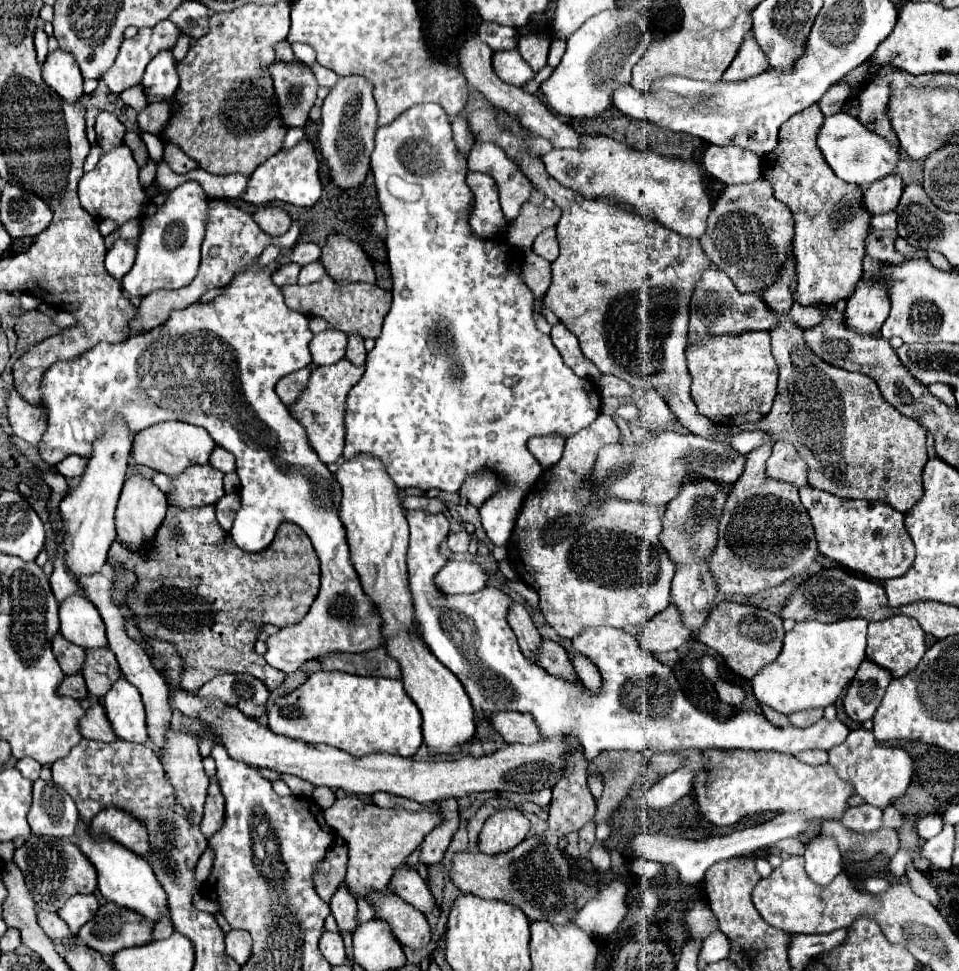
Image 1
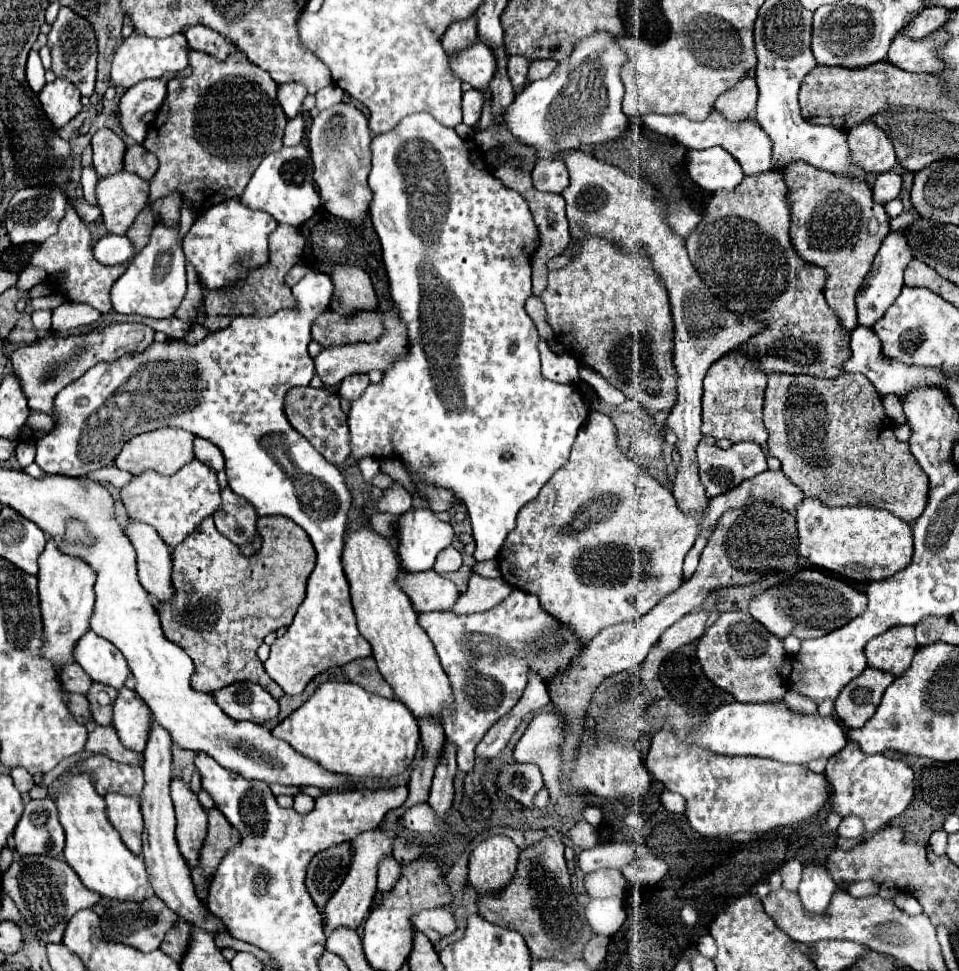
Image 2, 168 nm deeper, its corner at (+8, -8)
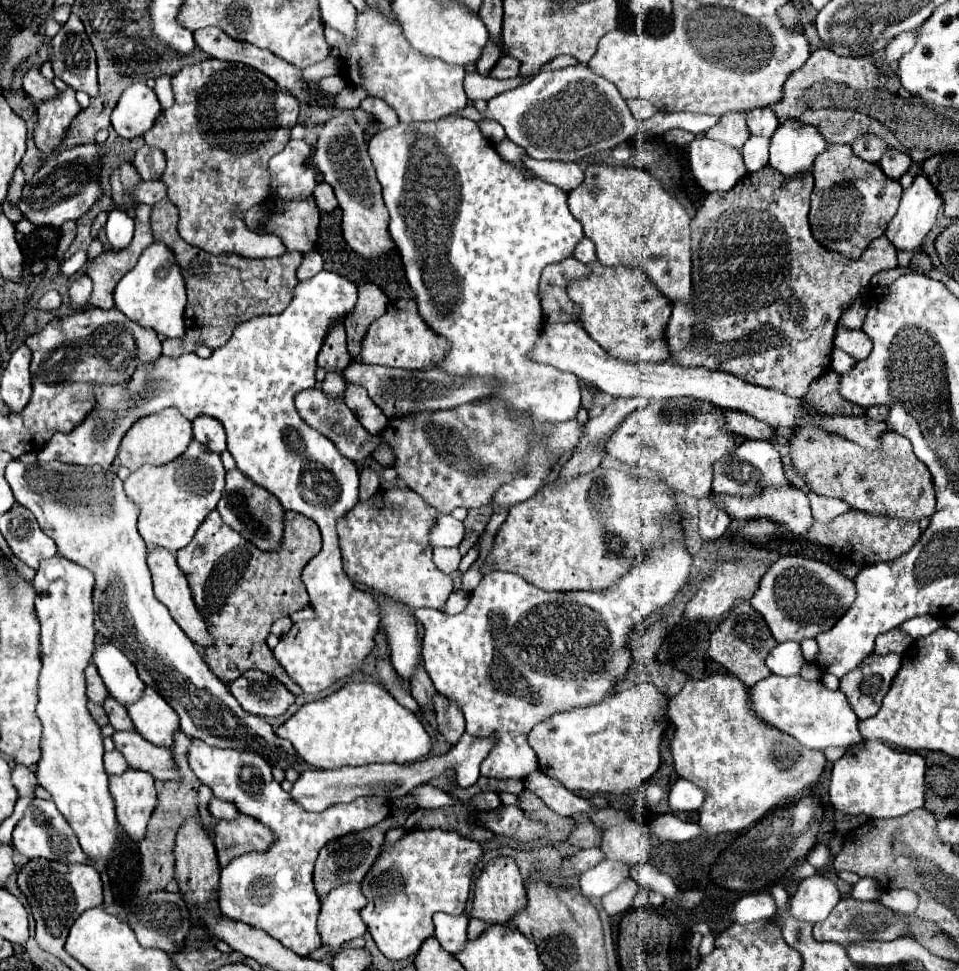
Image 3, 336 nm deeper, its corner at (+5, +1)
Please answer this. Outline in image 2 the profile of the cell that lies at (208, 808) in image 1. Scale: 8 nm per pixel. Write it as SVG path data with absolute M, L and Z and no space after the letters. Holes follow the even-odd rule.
M212 808L208 812L208 836L202 846L200 864L196 866L196 870L192 870L192 882L196 886L196 894L200 900L204 900L208 894L208 884L216 874L218 862L222 862L226 850L234 848L238 842L240 842L238 830L234 830L234 826L226 822L224 814L218 808Z

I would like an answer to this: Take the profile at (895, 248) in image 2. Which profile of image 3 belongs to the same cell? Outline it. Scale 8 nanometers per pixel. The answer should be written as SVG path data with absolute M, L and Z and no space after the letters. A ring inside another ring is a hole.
M923 173L915 175L913 185L903 193L897 215L885 229L885 237L897 251L915 251L931 231L939 207L941 197L937 197L929 179Z

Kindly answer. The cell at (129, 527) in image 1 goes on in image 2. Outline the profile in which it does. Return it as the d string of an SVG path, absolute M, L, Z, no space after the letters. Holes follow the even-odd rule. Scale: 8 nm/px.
M130 522L124 530L138 554L140 584L152 594L154 600L170 602L174 598L170 546L164 544L152 526L142 522Z

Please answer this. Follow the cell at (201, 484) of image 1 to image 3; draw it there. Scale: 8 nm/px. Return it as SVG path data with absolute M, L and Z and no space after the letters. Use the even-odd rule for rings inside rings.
M191 441L187 451L167 465L141 465L123 481L125 493L139 507L139 535L147 547L159 545L169 551L185 547L207 513L217 507L225 487L225 469L219 453L205 449L199 441Z

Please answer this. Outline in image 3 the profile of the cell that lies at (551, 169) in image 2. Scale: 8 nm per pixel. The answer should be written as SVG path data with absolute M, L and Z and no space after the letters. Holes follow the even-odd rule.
M531 157L523 159L527 169L531 169L539 179L551 185L579 185L583 181L583 171L577 163L565 161L537 161Z

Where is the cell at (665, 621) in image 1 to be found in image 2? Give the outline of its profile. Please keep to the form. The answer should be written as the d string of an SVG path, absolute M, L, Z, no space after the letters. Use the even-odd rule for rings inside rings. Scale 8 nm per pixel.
M700 610L700 612L690 612L684 618L680 618L674 626L670 626L662 638L658 640L658 646L666 652L674 652L684 644L694 642L696 638L700 638L706 630L706 620L708 620L708 612Z

